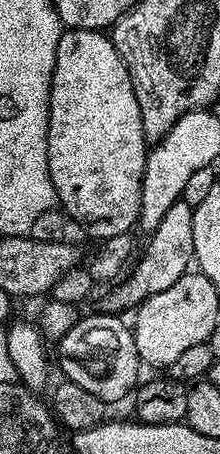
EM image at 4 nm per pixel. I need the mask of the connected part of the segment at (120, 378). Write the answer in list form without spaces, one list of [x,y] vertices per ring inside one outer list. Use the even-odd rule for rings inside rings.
[[[89,315],[78,318],[57,343],[62,376],[85,391],[92,392],[108,405],[121,400],[136,388],[141,362],[134,332],[113,315]]]

